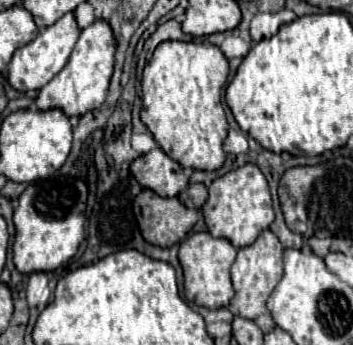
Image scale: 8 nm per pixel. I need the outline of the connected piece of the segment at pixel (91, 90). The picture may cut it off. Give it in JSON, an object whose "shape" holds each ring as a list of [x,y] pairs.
{"shape":[[[95,20],[91,26],[87,26],[65,68],[47,84],[41,88],[35,104],[39,110],[49,110],[49,108],[61,108],[67,116],[83,116],[89,110],[99,108],[105,102],[111,74],[115,66],[115,38],[111,34],[111,26],[103,20]]]}

